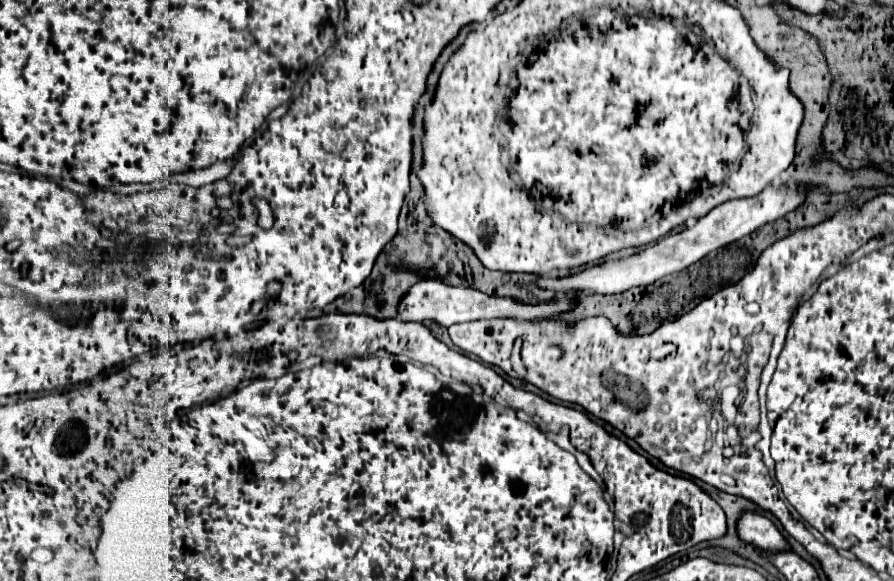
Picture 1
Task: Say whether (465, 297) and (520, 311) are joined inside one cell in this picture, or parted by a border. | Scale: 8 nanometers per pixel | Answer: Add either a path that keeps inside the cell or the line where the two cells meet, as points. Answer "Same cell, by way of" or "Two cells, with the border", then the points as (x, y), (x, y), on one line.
Same cell, by way of (491, 310)

